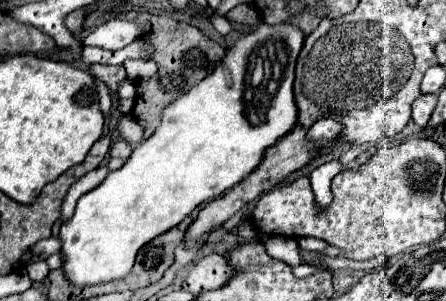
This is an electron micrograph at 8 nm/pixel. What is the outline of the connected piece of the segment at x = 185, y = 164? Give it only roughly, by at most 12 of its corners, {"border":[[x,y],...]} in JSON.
{"border":[[259,22],[61,226],[71,284],[243,182],[297,124],[303,32]]}

